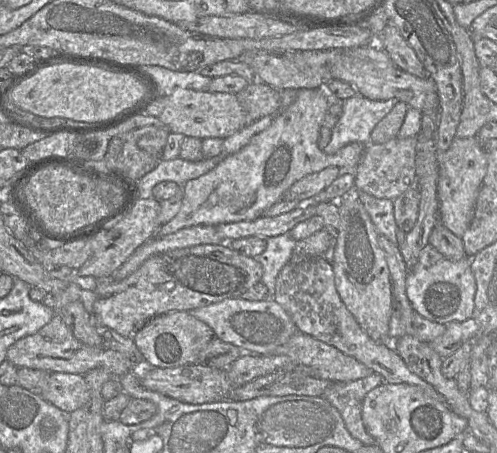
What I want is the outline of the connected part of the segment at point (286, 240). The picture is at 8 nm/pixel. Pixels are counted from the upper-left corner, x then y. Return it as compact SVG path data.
M289 233L266 239L266 249L263 253L254 257L262 268L261 283L268 289L268 299L272 299L275 293L275 284L281 270L290 263L296 241Z

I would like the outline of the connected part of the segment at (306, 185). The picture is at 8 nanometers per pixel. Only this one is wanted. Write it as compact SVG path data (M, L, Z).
M329 166L319 172L304 176L287 189L281 199L307 201L325 190L341 174L338 167Z

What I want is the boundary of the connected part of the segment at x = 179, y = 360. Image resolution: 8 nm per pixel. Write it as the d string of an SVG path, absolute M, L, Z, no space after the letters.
M174 311L149 320L133 337L146 364L154 368L177 368L198 363L199 353L214 339L216 334L204 322L188 311Z

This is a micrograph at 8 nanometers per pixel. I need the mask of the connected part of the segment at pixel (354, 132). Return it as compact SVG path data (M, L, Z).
M361 95L342 100L341 117L333 127L331 140L323 151L326 154L335 154L352 142L368 146L372 143L373 129L396 103L396 99L377 101Z

